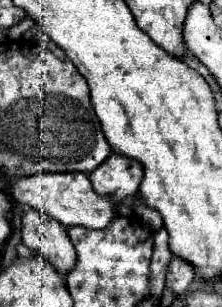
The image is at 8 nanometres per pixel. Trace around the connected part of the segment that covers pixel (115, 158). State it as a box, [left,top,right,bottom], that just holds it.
[88,154,144,202]

